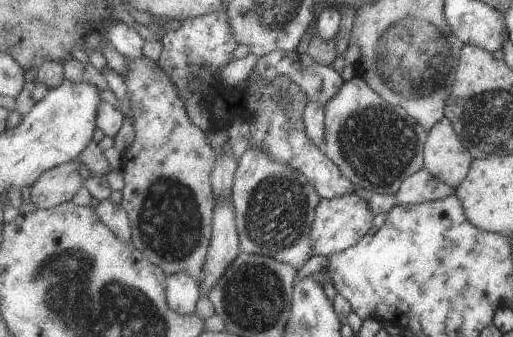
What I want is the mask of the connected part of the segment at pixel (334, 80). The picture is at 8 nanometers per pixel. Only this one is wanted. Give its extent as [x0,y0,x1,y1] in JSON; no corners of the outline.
[253,51,345,105]

